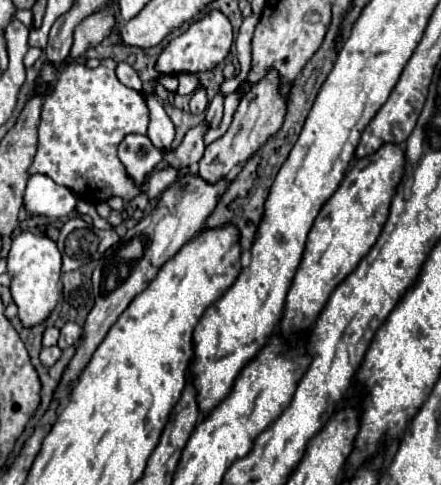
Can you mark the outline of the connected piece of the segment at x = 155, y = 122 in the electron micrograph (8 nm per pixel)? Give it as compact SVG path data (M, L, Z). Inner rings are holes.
M142 89L142 95L146 97L148 109L150 109L150 125L148 125L148 137L150 141L160 147L170 151L172 149L172 139L174 139L174 125L170 121L170 117L166 115L164 107L158 103L158 99L154 97L154 93L150 93L150 89Z

